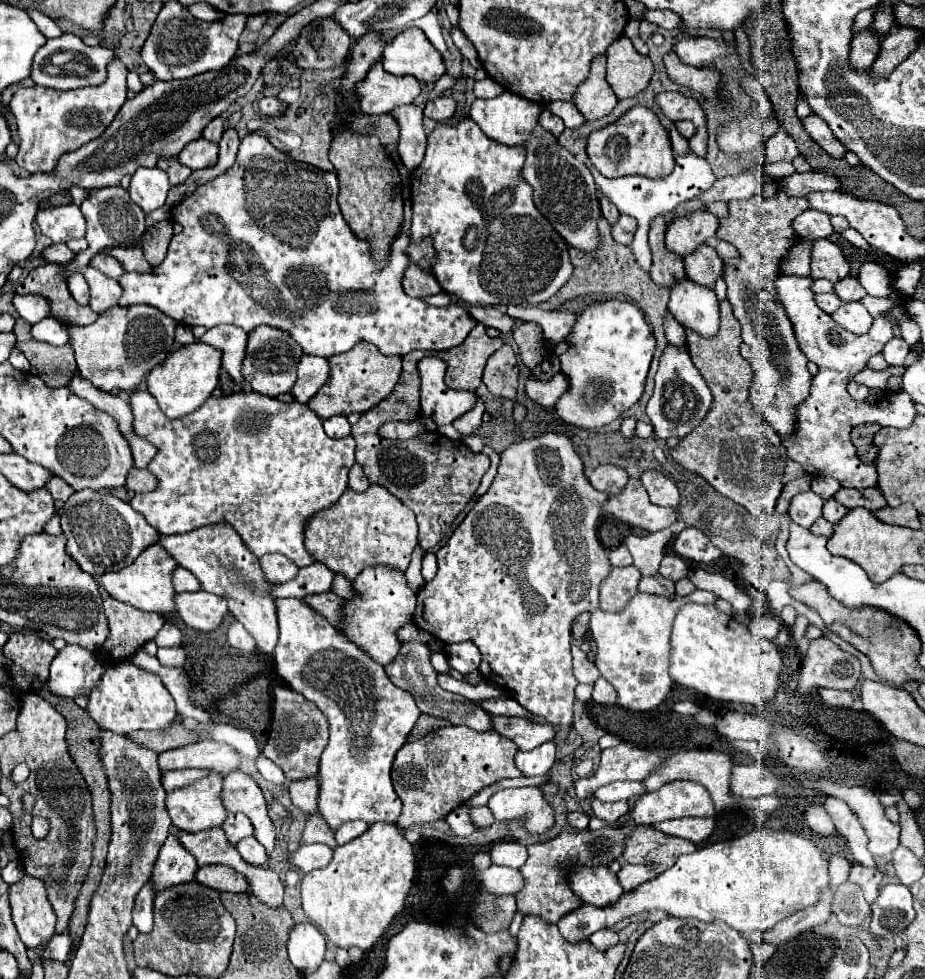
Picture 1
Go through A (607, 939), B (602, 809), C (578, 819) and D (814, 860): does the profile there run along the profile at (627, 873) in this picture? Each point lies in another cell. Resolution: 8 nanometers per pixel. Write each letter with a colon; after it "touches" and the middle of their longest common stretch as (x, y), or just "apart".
A: apart
B: apart
C: apart
D: touches (642, 884)

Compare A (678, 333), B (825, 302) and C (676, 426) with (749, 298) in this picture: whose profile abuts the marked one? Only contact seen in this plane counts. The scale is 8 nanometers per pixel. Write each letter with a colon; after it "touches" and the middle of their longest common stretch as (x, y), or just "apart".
A: apart
B: apart
C: apart

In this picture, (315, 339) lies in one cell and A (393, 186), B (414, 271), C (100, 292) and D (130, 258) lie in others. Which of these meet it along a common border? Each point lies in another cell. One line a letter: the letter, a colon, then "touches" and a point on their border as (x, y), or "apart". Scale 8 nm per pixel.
A: touches (363, 237)
B: touches (404, 288)
C: touches (121, 290)
D: touches (140, 272)

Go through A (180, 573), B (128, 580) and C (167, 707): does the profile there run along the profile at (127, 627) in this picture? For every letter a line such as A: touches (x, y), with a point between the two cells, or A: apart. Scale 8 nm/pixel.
A: apart
B: touches (129, 603)
C: touches (120, 660)

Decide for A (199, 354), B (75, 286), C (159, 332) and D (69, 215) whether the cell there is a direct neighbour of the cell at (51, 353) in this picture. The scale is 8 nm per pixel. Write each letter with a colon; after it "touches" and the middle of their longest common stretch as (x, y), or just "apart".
A: apart
B: apart
C: touches (74, 356)
D: apart

